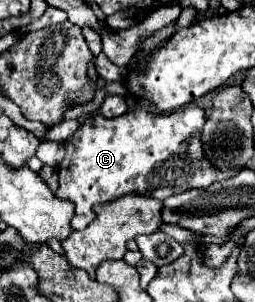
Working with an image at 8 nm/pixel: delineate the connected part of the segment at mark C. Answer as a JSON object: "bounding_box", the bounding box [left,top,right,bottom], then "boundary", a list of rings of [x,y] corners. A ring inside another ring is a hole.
{"bounding_box":[57,106,231,230],"boundary":[[[185,106],[169,114],[151,114],[147,110],[131,110],[117,118],[105,118],[97,114],[93,120],[85,120],[77,134],[65,142],[67,160],[59,166],[57,196],[75,202],[75,216],[71,220],[73,230],[83,230],[93,220],[93,206],[111,202],[125,194],[147,194],[157,200],[165,200],[173,194],[181,194],[191,188],[207,188],[213,182],[221,182],[231,172],[219,172],[207,164],[201,148],[199,134],[205,124],[205,112],[199,106]]]}

